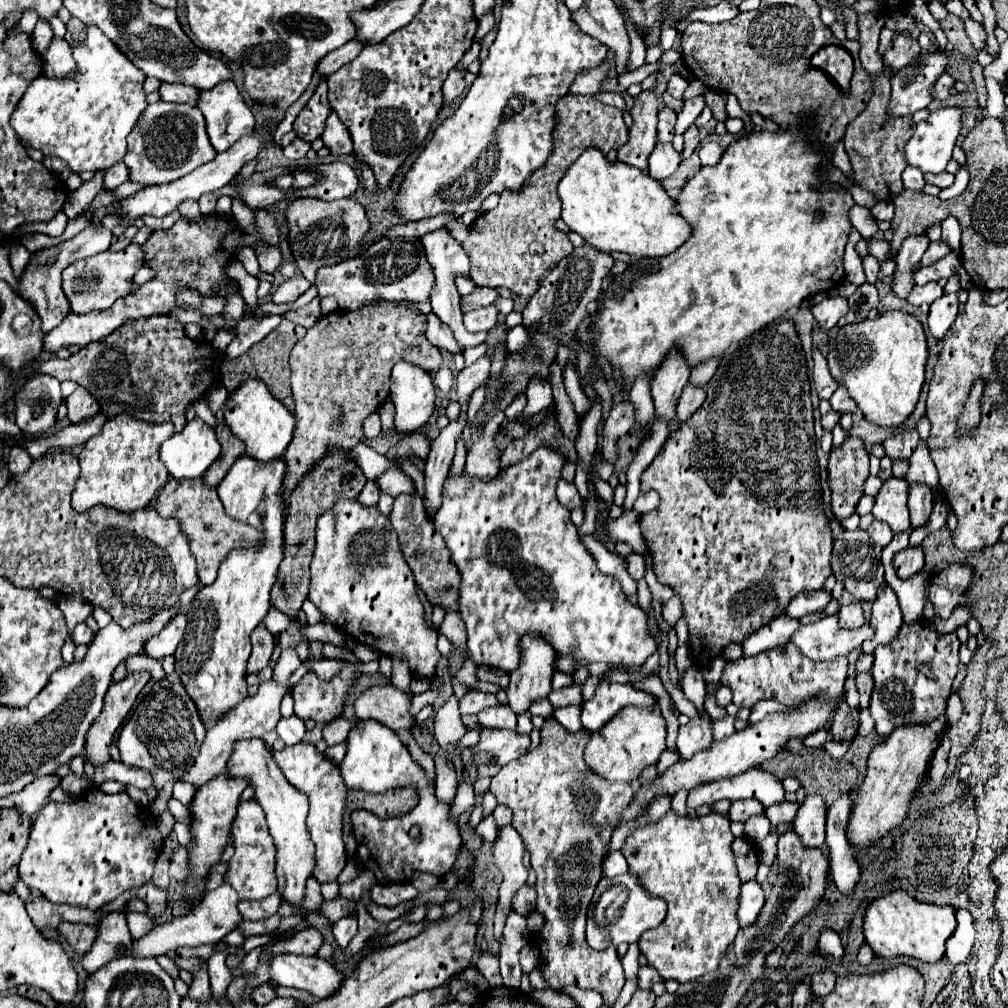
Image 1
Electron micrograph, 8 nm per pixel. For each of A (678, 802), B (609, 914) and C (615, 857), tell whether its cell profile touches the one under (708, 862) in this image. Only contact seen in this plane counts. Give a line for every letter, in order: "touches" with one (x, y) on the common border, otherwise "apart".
A: touches (676, 813)
B: touches (651, 895)
C: touches (626, 859)

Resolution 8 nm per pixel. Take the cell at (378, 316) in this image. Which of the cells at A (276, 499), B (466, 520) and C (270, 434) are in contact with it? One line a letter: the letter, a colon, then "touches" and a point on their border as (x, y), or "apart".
A: touches (286, 474)
B: apart
C: touches (292, 433)

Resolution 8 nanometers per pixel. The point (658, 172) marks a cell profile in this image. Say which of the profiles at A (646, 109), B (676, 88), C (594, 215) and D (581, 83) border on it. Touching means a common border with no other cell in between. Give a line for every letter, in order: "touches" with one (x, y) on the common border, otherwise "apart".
A: touches (649, 156)
B: apart
C: touches (653, 177)
D: apart

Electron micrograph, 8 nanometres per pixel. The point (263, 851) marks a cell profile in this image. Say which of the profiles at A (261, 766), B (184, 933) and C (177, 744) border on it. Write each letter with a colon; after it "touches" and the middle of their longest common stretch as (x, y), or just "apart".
A: touches (272, 838)
B: touches (233, 889)
C: apart

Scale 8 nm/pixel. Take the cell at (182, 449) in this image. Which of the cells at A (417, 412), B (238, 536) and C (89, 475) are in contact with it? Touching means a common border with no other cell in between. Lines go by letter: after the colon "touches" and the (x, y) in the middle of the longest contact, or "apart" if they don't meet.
A: apart
B: touches (184, 478)
C: touches (159, 456)

